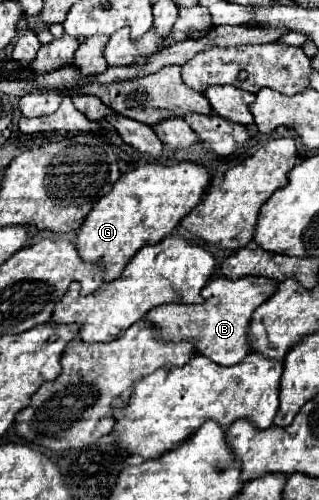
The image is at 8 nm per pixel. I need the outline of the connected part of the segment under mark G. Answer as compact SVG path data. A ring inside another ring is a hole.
M147 162L131 172L121 174L111 192L105 194L81 224L75 246L85 262L103 262L105 280L121 276L131 258L147 244L161 242L175 230L183 216L187 216L205 196L211 182L209 170L199 162L157 164Z

